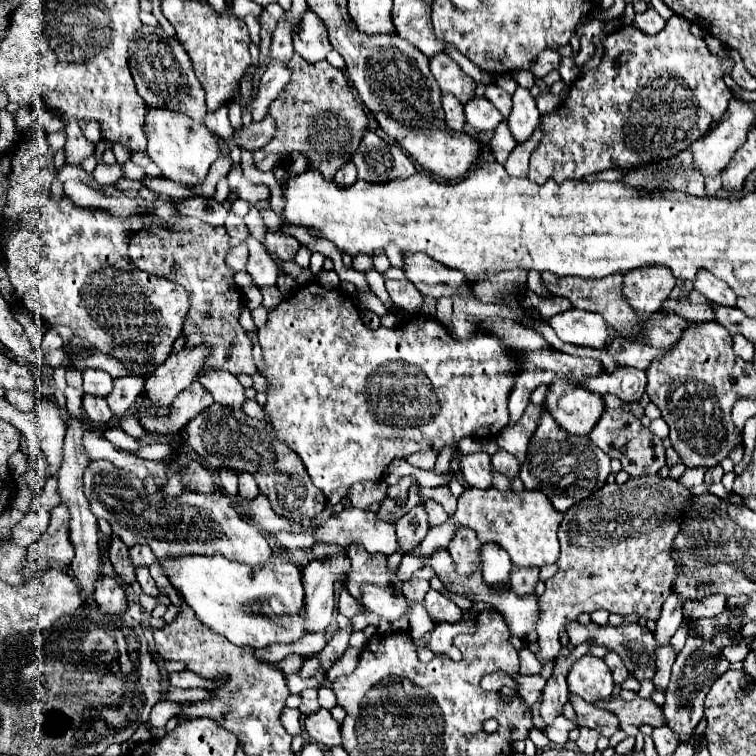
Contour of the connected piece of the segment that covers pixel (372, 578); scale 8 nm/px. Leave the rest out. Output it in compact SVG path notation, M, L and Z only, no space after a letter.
M351 545L347 549L347 553L349 553L353 569L345 579L345 587L355 599L359 599L359 595L361 595L361 583L391 585L395 581L395 577L391 577L387 573L383 553L367 553L359 545Z

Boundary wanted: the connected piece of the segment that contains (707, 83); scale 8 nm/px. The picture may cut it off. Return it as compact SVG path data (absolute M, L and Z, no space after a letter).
M673 15L657 35L647 35L633 25L623 25L609 33L603 45L605 53L599 67L583 75L585 81L571 83L569 97L563 107L541 117L545 135L531 153L529 179L533 183L545 183L547 179L561 183L567 179L581 179L583 175L603 169L653 163L673 157L707 133L711 125L715 127L733 99L731 89L723 81L735 65L733 59L729 55L713 55L705 39L695 37L689 31L689 21L683 21L679 15Z

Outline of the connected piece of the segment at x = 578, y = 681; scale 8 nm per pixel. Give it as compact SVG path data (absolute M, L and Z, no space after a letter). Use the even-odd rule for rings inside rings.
M583 655L573 663L567 683L573 693L579 693L589 703L609 699L615 687L609 667L603 663L603 659L593 655Z

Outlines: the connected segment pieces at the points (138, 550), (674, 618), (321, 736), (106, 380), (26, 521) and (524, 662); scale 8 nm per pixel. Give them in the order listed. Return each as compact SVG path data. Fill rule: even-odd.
M133 545L129 553L131 553L131 559L133 559L135 567L151 565L151 563L155 563L155 561L157 561L157 557L155 557L155 553L151 551L151 547L149 547L149 545Z
M669 593L667 601L663 603L661 617L657 621L657 631L653 633L657 639L657 645L667 643L677 631L679 623L683 621L683 603L685 603L685 597L681 593Z
M319 709L317 713L309 715L305 719L305 731L313 741L319 745L341 745L341 733L339 733L339 723L331 717L327 709Z
M87 369L83 371L83 389L89 395L107 397L113 389L113 377L101 369Z
M37 509L37 511L29 511L11 531L11 541L21 545L21 547L29 547L33 541L37 541L41 537L41 533L45 533L47 525L51 521L51 513L45 509Z
M523 647L521 651L519 651L519 661L521 661L521 667L519 667L519 673L521 675L535 675L535 673L539 673L541 669L541 663L537 661L537 657L527 649L527 647Z

